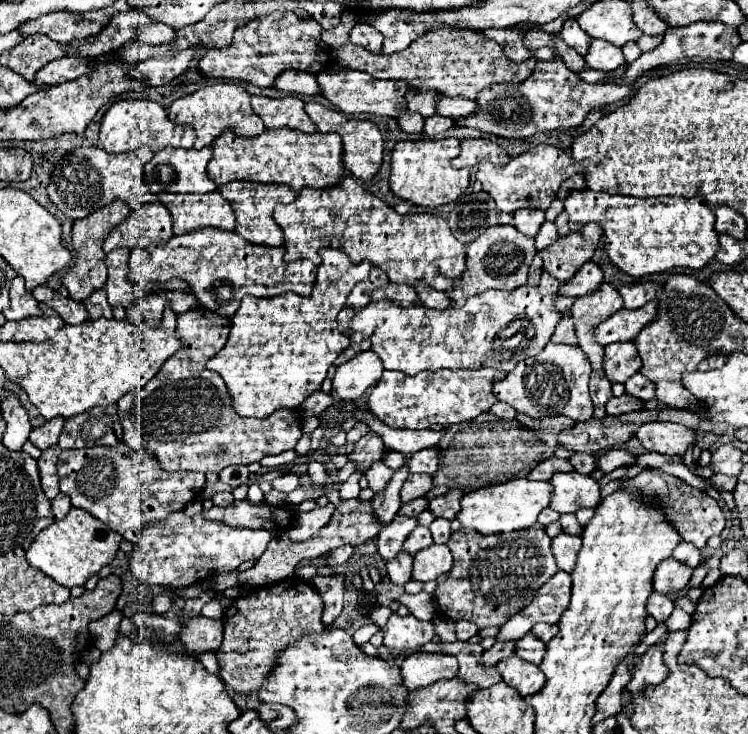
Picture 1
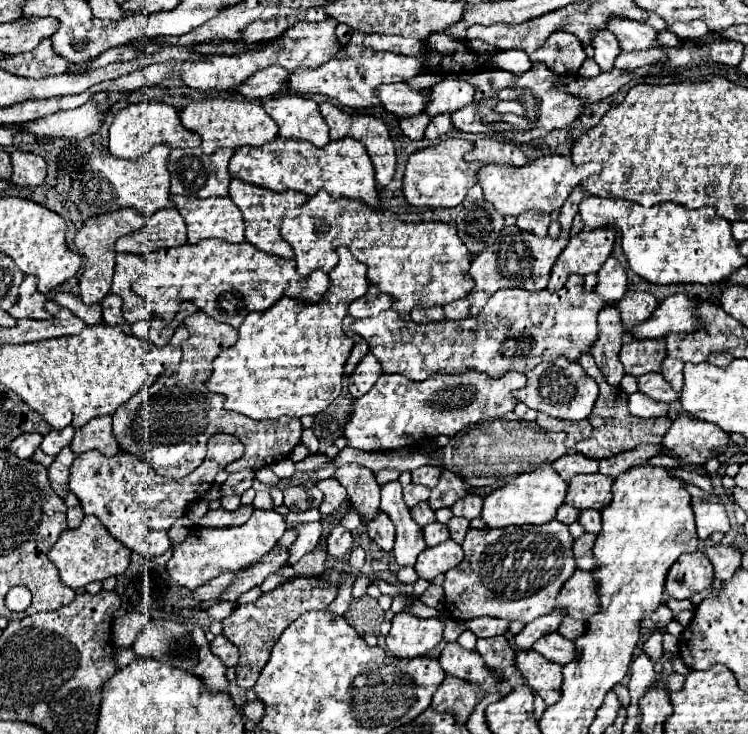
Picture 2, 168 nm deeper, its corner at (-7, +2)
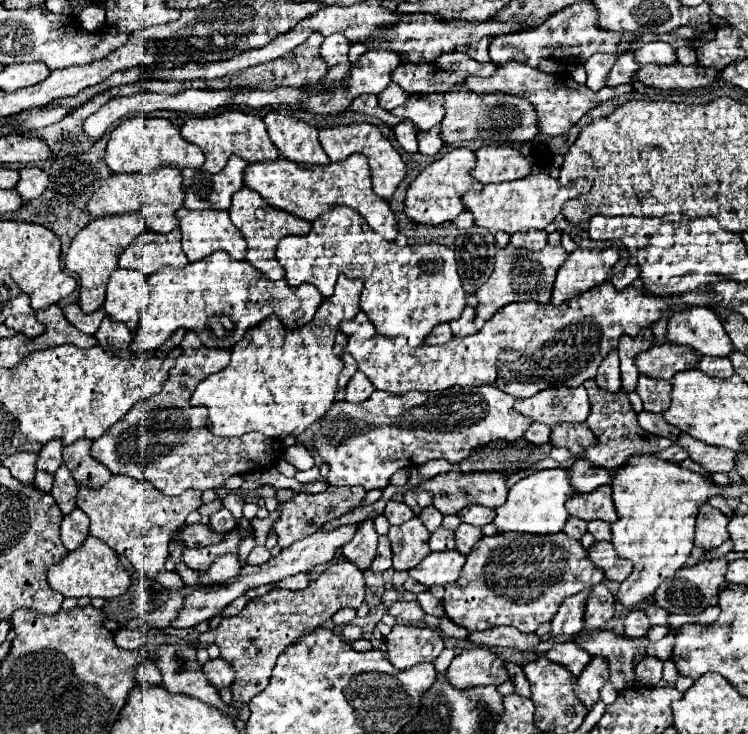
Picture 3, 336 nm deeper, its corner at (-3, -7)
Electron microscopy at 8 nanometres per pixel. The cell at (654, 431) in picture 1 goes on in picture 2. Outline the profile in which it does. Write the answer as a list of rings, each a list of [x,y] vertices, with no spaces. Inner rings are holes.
[[[680,414],[662,438],[662,446],[686,464],[702,466],[708,458],[724,452],[730,436],[714,424]]]

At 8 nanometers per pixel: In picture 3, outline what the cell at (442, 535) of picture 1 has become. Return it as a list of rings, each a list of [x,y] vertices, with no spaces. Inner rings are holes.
[[[462,523],[462,525],[456,529],[456,549],[458,549],[460,553],[468,555],[480,537],[482,537],[482,529],[480,529],[480,527]]]

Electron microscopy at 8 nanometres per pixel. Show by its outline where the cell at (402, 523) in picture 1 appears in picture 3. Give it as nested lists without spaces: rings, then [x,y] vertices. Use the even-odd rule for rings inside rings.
[[[426,507],[426,509],[420,513],[420,521],[426,525],[426,529],[428,529],[430,533],[434,533],[434,531],[442,525],[442,519],[444,519],[444,515],[442,515],[438,509],[434,509],[434,507]]]

